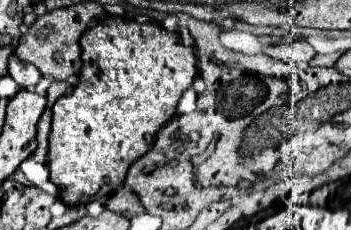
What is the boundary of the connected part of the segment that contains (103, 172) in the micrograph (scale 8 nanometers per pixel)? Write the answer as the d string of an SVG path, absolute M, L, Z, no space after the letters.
M105 16L95 28L81 36L79 44L83 58L79 84L53 106L47 156L51 182L67 206L79 206L115 194L123 186L129 166L153 148L157 132L175 116L181 94L197 76L195 50L185 46L177 32L167 32L159 26Z

